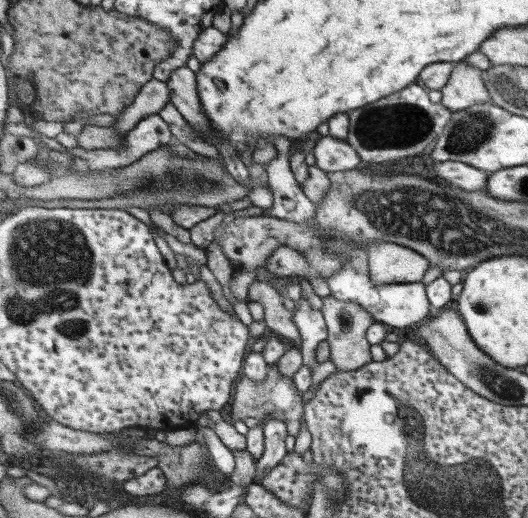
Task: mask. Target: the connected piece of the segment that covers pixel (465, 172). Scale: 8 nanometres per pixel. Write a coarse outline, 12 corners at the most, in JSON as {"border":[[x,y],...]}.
{"border":[[462,161],[434,162],[438,177],[465,190],[481,190],[488,171]]}

